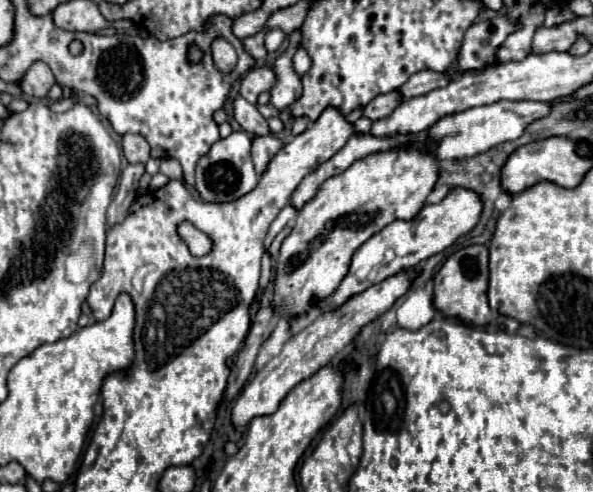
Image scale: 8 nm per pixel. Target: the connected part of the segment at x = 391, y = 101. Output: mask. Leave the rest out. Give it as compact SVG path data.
M391 91L389 95L377 95L377 99L373 99L373 103L365 105L365 111L363 115L369 117L371 121L377 121L377 119L383 119L383 117L389 117L397 105L401 103L401 91Z

